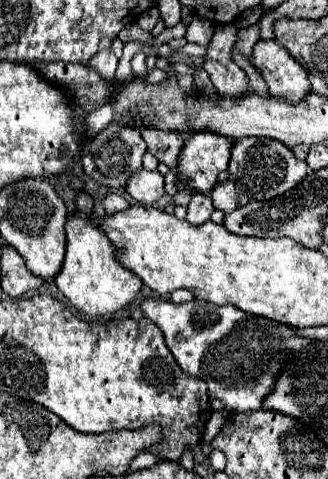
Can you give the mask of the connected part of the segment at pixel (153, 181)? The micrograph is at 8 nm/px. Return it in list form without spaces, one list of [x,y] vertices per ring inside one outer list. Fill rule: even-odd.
[[[140,168],[136,174],[130,174],[126,180],[126,192],[138,204],[154,204],[164,196],[164,176],[160,172],[148,172]]]

